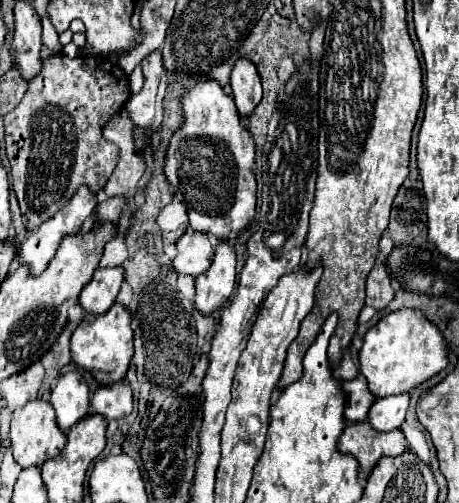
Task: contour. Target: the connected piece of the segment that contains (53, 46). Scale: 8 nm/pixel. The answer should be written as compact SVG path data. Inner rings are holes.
M47 16L41 22L43 22L43 46L49 48L51 52L59 52L63 48L59 44L59 34L55 32L55 28L51 28L51 22L47 20Z

